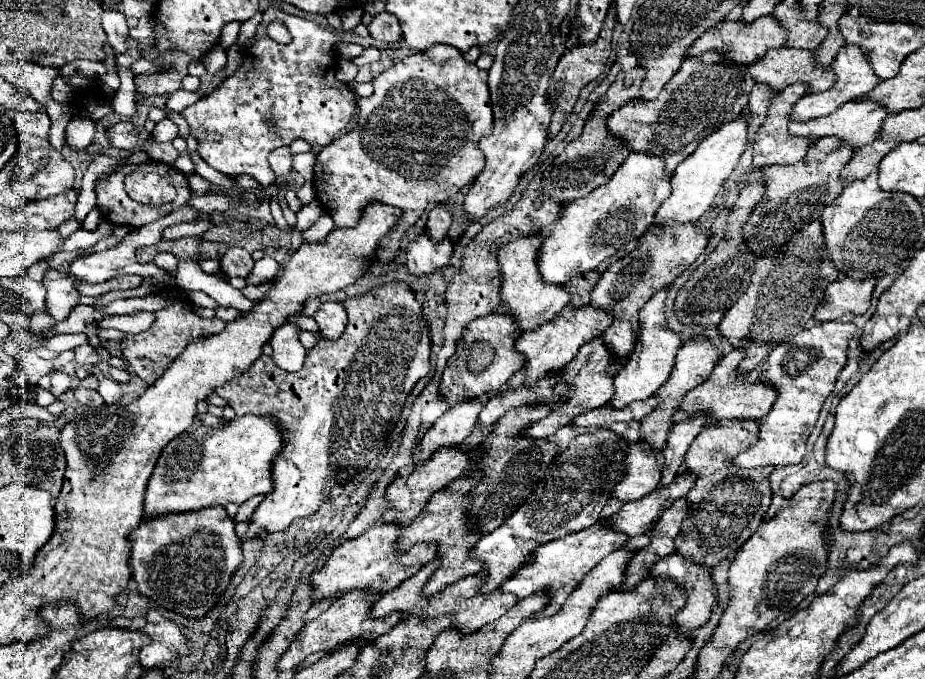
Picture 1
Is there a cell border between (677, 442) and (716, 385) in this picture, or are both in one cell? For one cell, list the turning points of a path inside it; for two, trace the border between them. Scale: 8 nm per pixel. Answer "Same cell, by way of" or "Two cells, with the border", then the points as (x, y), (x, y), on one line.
Two cells, with the border (674, 423), (688, 420), (689, 418), (695, 417), (697, 414), (700, 414), (701, 412), (704, 412), (708, 416), (709, 422)

